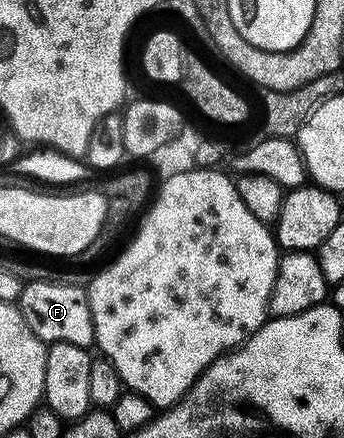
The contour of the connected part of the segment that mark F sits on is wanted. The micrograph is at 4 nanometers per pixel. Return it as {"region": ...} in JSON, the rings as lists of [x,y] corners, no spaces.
{"region":[[[29,281],[19,302],[27,327],[46,347],[71,343],[71,347],[92,350],[97,343],[95,319],[91,313],[88,292],[77,285],[56,285],[53,281]]]}

